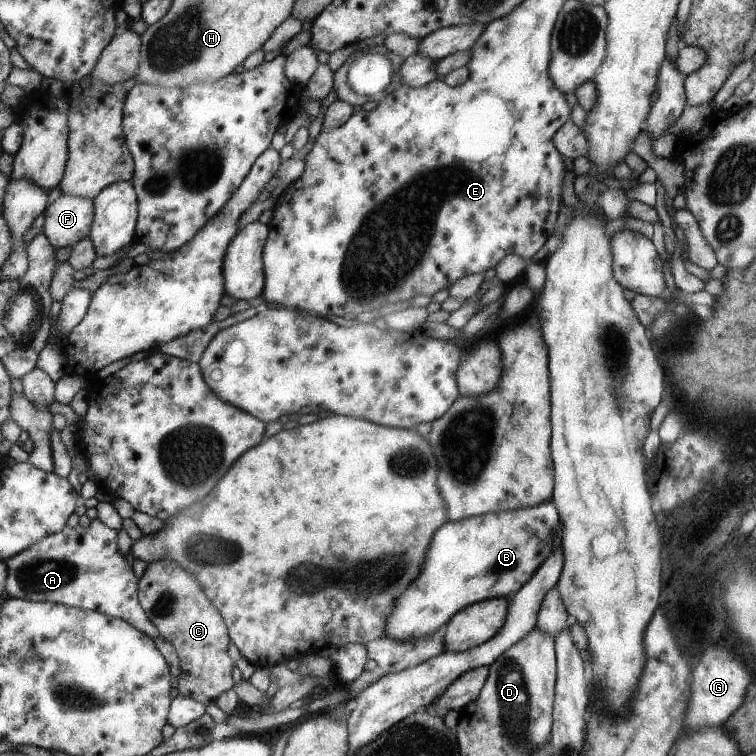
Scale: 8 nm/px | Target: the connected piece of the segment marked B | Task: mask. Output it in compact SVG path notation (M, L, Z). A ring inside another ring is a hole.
M553 498L531 508L487 513L453 522L446 521L434 533L417 578L411 580L410 586L407 586L407 589L403 590L401 596L395 600L395 609L390 616L387 616L383 636L395 640L421 638L434 633L438 626L445 624L467 605L489 598L509 597L517 593L539 566L542 566L545 558L553 552L553 548L562 544L562 534L561 518L557 508L554 507Z

